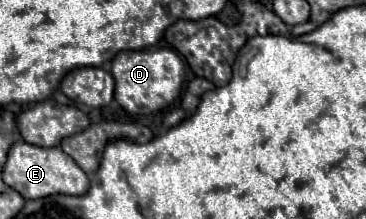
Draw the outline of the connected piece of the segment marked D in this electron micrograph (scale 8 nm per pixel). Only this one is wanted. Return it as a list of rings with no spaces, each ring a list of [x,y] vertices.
[[[149,48],[121,51],[113,59],[111,73],[115,77],[115,99],[127,113],[157,113],[177,99],[185,82],[185,63],[171,48]]]

